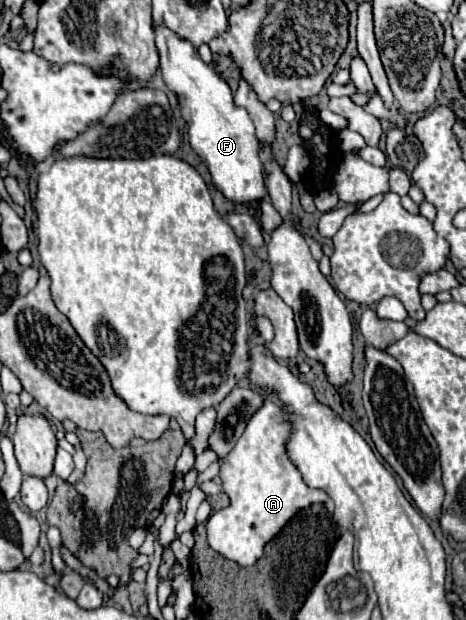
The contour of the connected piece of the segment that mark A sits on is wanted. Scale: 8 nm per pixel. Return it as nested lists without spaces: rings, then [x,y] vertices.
[[[266,399],[262,409],[248,421],[244,435],[226,455],[226,463],[220,469],[222,489],[230,497],[230,505],[208,518],[208,545],[238,565],[254,565],[262,557],[264,545],[274,539],[298,511],[328,501],[326,493],[310,489],[302,481],[302,473],[298,473],[298,467],[290,461],[286,445],[292,433],[294,425],[286,421],[286,409]]]

